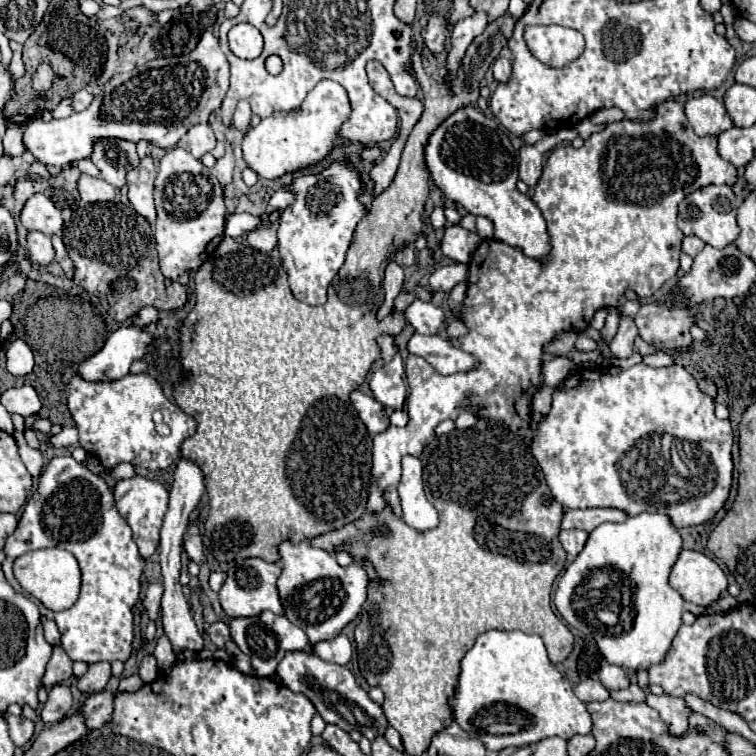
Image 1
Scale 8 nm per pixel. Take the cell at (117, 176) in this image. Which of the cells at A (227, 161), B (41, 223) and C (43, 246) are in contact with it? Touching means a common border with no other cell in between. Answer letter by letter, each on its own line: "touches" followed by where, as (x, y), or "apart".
A: apart
B: apart
C: apart

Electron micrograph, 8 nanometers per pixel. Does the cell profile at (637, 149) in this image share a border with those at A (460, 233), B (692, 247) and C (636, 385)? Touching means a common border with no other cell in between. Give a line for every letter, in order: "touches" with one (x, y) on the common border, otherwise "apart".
A: touches (474, 251)
B: touches (681, 242)
C: touches (536, 428)

